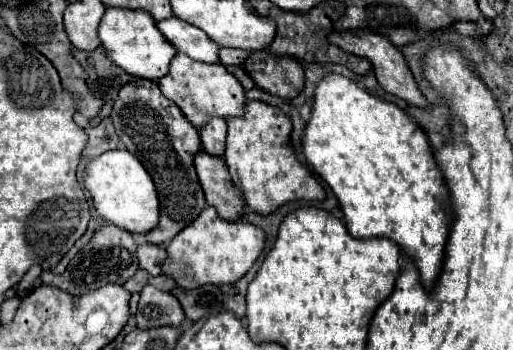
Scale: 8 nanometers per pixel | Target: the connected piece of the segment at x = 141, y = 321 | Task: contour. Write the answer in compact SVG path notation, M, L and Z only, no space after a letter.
M145 286L141 290L141 300L137 306L135 322L137 328L149 330L159 326L181 326L185 320L183 310L173 294L161 292L155 286Z

